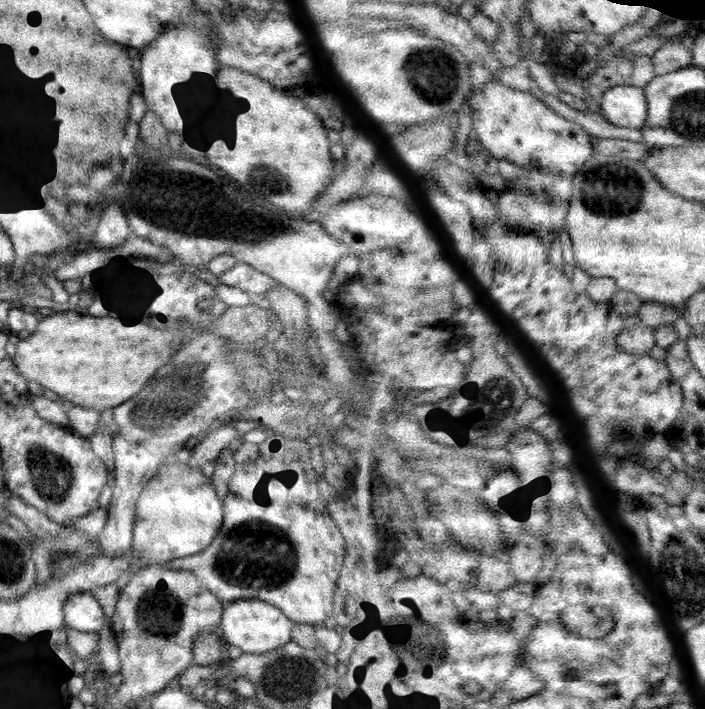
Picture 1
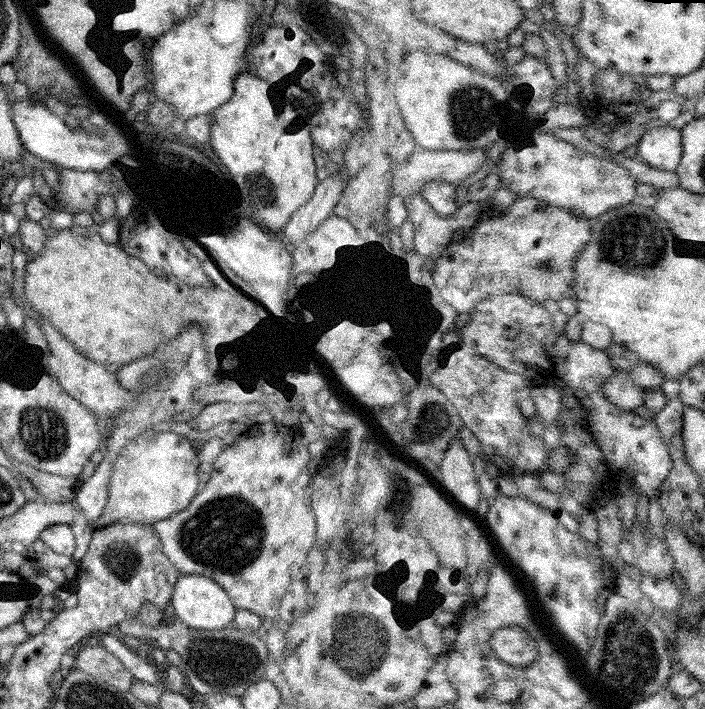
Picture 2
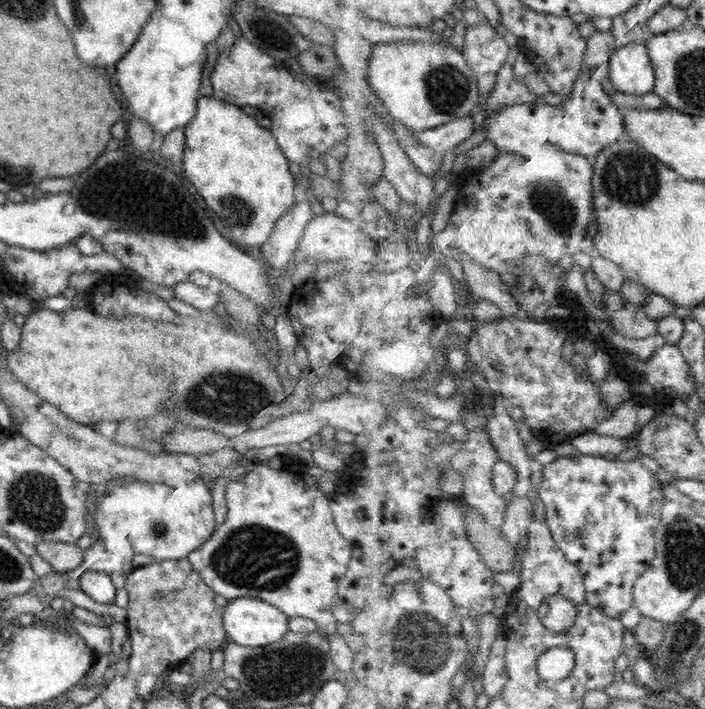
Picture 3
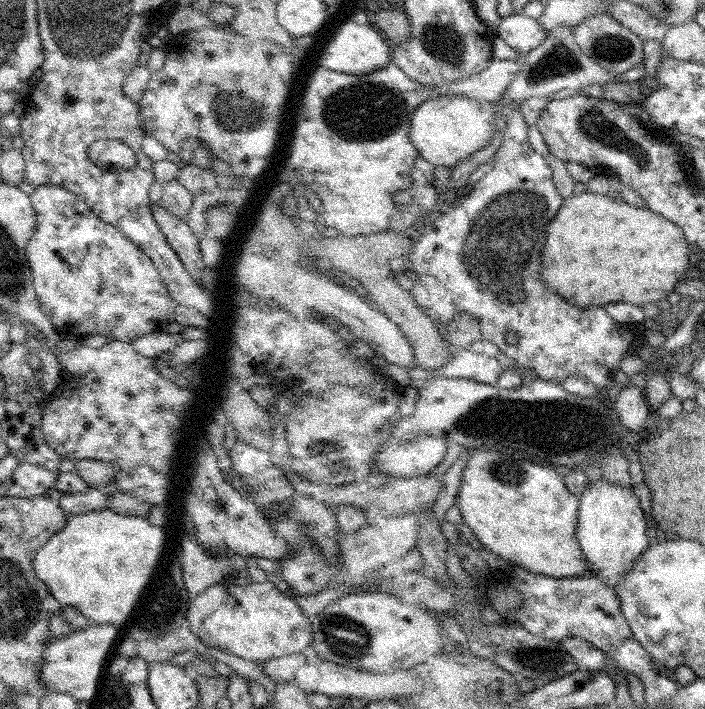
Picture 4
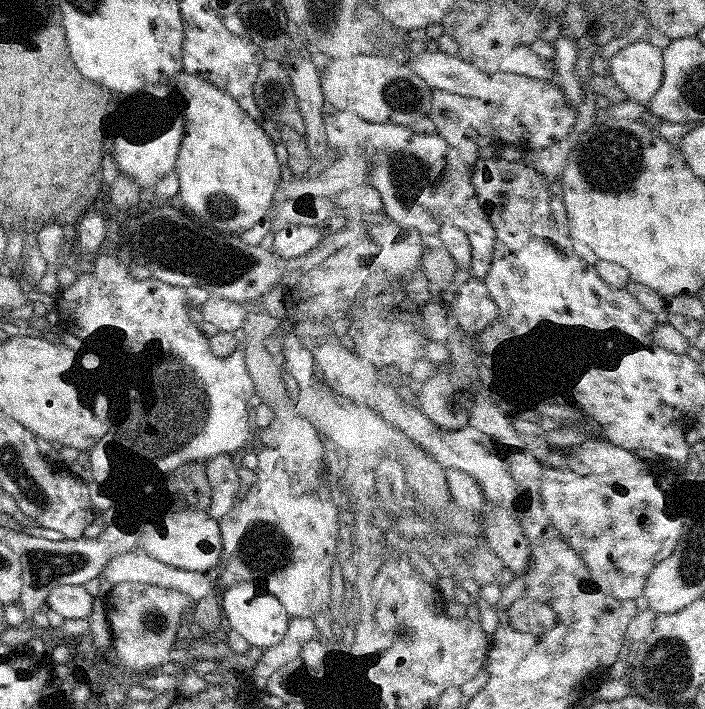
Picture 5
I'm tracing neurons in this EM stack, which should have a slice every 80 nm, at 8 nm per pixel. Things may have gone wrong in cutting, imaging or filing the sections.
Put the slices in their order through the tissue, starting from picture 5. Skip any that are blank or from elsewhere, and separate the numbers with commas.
5, 4, 1, 2, 3

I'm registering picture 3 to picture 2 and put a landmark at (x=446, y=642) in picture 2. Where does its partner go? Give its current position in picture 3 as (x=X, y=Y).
(x=498, y=628)

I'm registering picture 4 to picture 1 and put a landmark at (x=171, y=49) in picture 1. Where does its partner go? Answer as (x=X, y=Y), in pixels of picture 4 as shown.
(x=627, y=564)

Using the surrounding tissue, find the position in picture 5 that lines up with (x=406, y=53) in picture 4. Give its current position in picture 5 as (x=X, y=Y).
(x=212, y=595)

